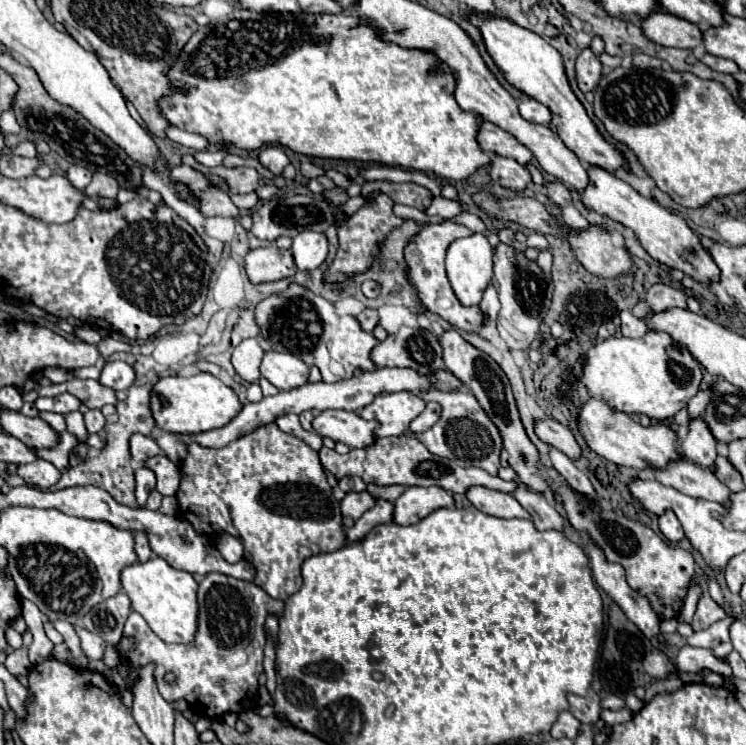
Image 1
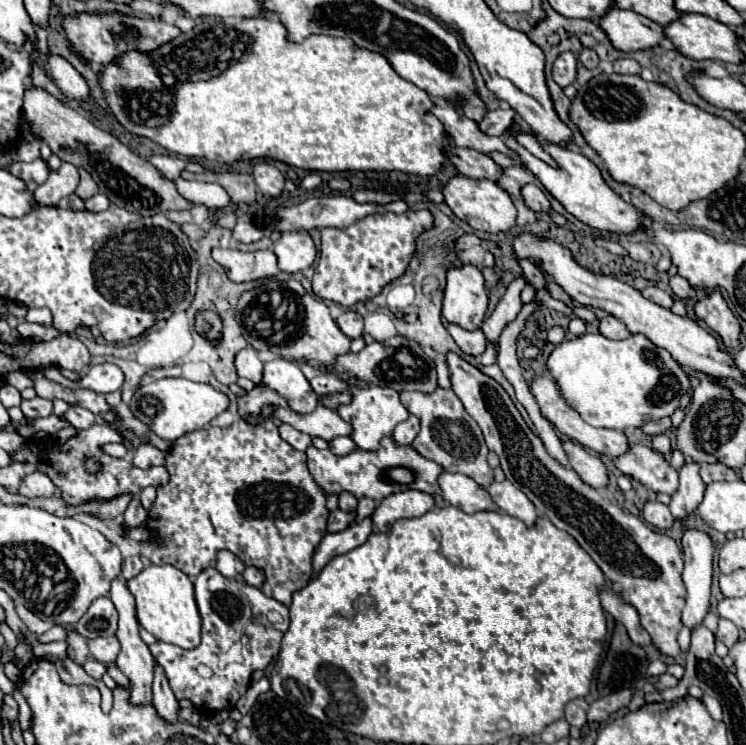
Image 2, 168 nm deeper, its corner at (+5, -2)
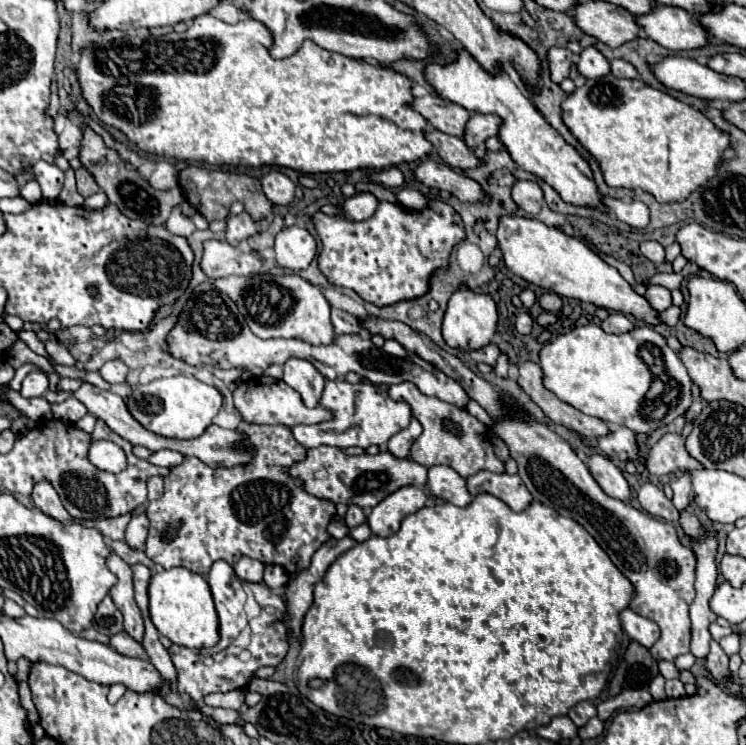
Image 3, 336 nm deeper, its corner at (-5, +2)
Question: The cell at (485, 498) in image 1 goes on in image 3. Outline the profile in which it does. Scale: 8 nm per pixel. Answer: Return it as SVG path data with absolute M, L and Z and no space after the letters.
M448 465L428 467L428 479L424 487L430 495L440 497L456 507L466 507L472 501L472 495L466 489L466 479L462 479Z

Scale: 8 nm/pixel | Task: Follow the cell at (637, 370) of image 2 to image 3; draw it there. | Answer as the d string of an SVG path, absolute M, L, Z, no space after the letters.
M588 323L582 327L574 327L554 341L546 343L540 351L540 367L542 367L542 383L548 391L552 391L558 399L568 405L580 409L586 415L598 417L602 421L612 421L628 427L634 433L652 433L658 427L672 423L678 415L682 415L690 403L690 377L680 361L680 357L666 345L666 339L650 327L634 327L622 335L604 333L598 325Z

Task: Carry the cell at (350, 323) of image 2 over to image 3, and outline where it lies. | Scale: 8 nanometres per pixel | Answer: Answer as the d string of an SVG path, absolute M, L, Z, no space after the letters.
M332 307L332 325L334 325L336 335L358 333L362 329L360 321L354 315L350 315L350 313L342 311L342 309L334 309L334 307Z

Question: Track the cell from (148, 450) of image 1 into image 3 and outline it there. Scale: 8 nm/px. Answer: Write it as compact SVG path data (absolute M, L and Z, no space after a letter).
M162 449L162 451L156 451L152 453L152 457L148 459L152 465L158 465L158 467L176 467L184 461L184 455L178 453L178 451L168 451L168 449Z

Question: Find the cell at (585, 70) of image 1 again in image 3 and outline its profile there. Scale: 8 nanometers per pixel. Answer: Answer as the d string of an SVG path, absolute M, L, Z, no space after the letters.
M550 47L548 49L548 69L550 69L550 79L554 83L560 83L562 79L568 77L570 73L570 61L572 53L568 49L560 49L560 47Z

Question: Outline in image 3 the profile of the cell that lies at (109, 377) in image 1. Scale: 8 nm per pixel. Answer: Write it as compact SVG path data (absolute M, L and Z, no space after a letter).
M114 359L114 361L108 361L108 363L102 365L100 375L102 375L108 383L124 383L124 379L126 379L126 375L128 375L128 367L126 367L122 361Z

